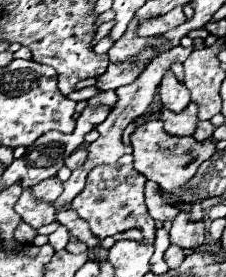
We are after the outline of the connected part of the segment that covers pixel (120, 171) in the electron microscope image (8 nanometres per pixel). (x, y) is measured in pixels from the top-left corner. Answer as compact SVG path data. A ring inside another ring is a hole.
M123 155L117 163L97 165L95 169L91 169L85 189L71 201L71 207L79 213L81 219L89 223L91 233L99 239L113 237L119 231L137 227L143 231L141 243L153 243L155 241L155 221L151 219L147 205L145 205L145 197L143 197L145 183L147 179L133 167L133 157Z

